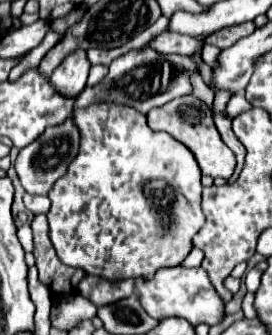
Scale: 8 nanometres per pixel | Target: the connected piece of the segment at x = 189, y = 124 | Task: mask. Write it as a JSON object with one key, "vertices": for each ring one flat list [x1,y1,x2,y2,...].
{"vertices":[[189,94,189,96,181,96,181,98,175,98,167,104,163,104,161,108,153,108,149,114,147,114,147,120,149,120,149,128,151,130,163,130,163,132,169,132,175,140,183,142,195,156,199,168,203,174,211,176,211,178,229,178,235,170,235,154,225,146,225,142,221,140,215,124,213,124,213,112,211,108,199,100,197,96]]}

